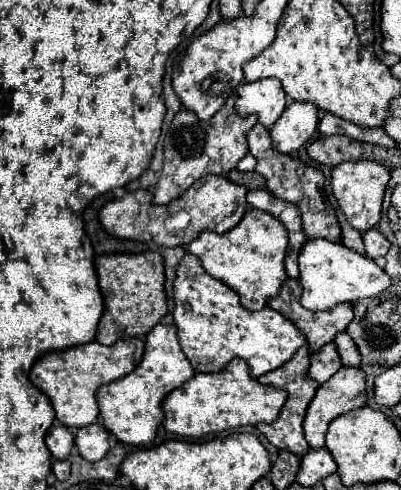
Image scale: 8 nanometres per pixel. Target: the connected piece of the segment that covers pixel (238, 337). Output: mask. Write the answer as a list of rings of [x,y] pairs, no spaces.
[[[186,253],[176,269],[172,317],[178,329],[180,347],[194,371],[200,373],[216,373],[224,369],[228,361],[240,357],[248,363],[250,377],[258,379],[260,375],[290,361],[296,349],[306,345],[306,337],[298,333],[296,325],[286,321],[272,307],[264,307],[262,311],[246,311],[240,305],[240,297],[228,285],[222,285],[218,279],[210,277],[192,253]]]

